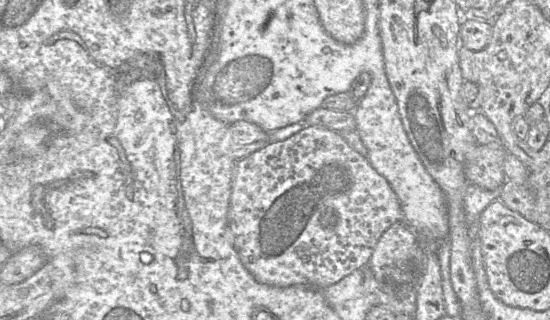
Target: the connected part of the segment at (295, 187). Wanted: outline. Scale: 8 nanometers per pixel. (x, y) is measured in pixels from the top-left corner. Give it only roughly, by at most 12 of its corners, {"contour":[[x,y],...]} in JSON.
{"contour":[[307,125],[238,160],[260,283],[323,289],[403,221],[366,156]]}

